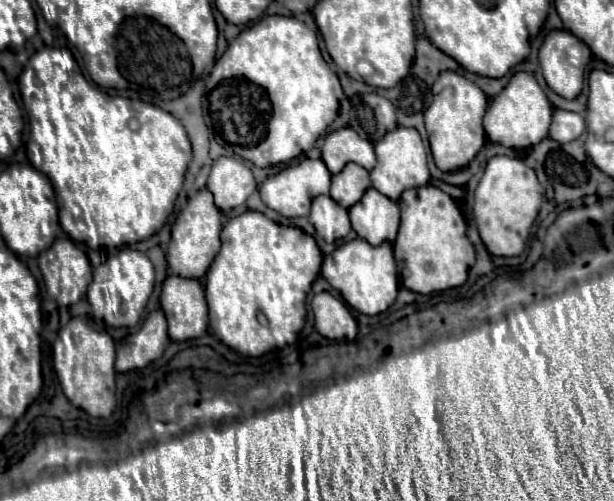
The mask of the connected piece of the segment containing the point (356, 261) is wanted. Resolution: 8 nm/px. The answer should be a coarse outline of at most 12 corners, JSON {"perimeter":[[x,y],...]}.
{"perimeter":[[360,237],[324,257],[322,275],[352,309],[394,303],[390,243]]}

